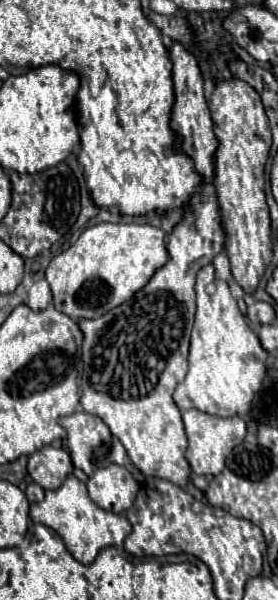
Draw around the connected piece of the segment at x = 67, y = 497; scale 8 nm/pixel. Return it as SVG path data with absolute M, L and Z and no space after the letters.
M68 476L58 490L46 490L44 500L30 506L30 520L34 524L44 524L56 530L68 546L70 554L84 564L90 564L102 548L122 546L124 538L132 532L128 518L124 514L114 514L96 506L88 496L86 484L76 476Z

